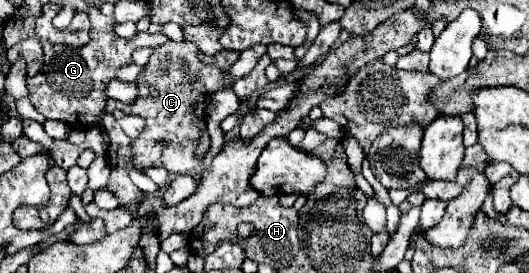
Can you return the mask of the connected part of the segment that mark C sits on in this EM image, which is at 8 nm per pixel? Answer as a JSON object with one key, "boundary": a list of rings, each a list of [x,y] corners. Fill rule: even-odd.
{"boundary":[[[168,40],[163,45],[155,47],[151,57],[149,57],[149,63],[145,65],[145,71],[137,77],[137,89],[139,89],[139,97],[137,101],[131,105],[135,113],[139,113],[143,119],[145,119],[145,129],[143,133],[137,137],[137,139],[129,139],[121,127],[117,127],[117,121],[115,117],[111,115],[111,109],[115,107],[111,101],[115,99],[109,99],[105,111],[103,111],[103,117],[99,121],[99,125],[109,133],[109,147],[107,147],[107,157],[111,161],[111,177],[109,177],[109,191],[113,195],[117,195],[119,199],[119,205],[129,209],[129,213],[135,217],[137,213],[137,207],[141,205],[141,191],[131,183],[129,179],[129,171],[133,167],[151,167],[151,165],[161,165],[165,167],[169,173],[199,173],[201,167],[203,167],[203,157],[201,155],[195,155],[195,149],[197,145],[201,143],[201,133],[207,129],[207,121],[205,121],[205,101],[207,97],[211,95],[211,91],[219,91],[219,89],[229,89],[229,85],[223,83],[223,77],[225,77],[225,71],[217,69],[217,67],[211,67],[211,65],[203,65],[199,59],[197,59],[197,45],[195,43],[187,43],[187,41],[175,42]],[[181,59],[187,60],[187,71],[181,67],[181,65],[173,65],[173,63],[180,63]]]}

